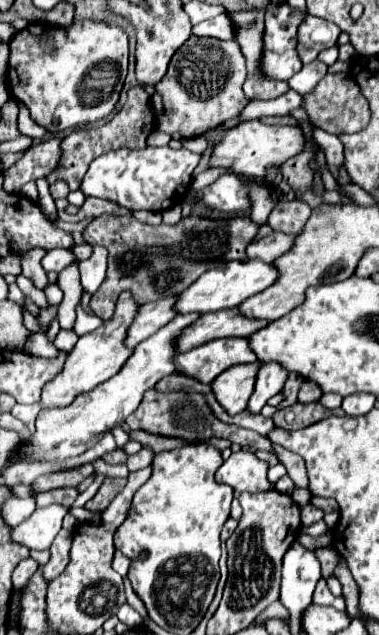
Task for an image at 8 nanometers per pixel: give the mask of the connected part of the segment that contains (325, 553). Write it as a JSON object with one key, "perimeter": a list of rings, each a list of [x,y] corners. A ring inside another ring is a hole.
{"perimeter":[[[323,548],[323,550],[317,550],[315,556],[321,562],[321,576],[329,578],[337,566],[337,552],[333,548]]]}

